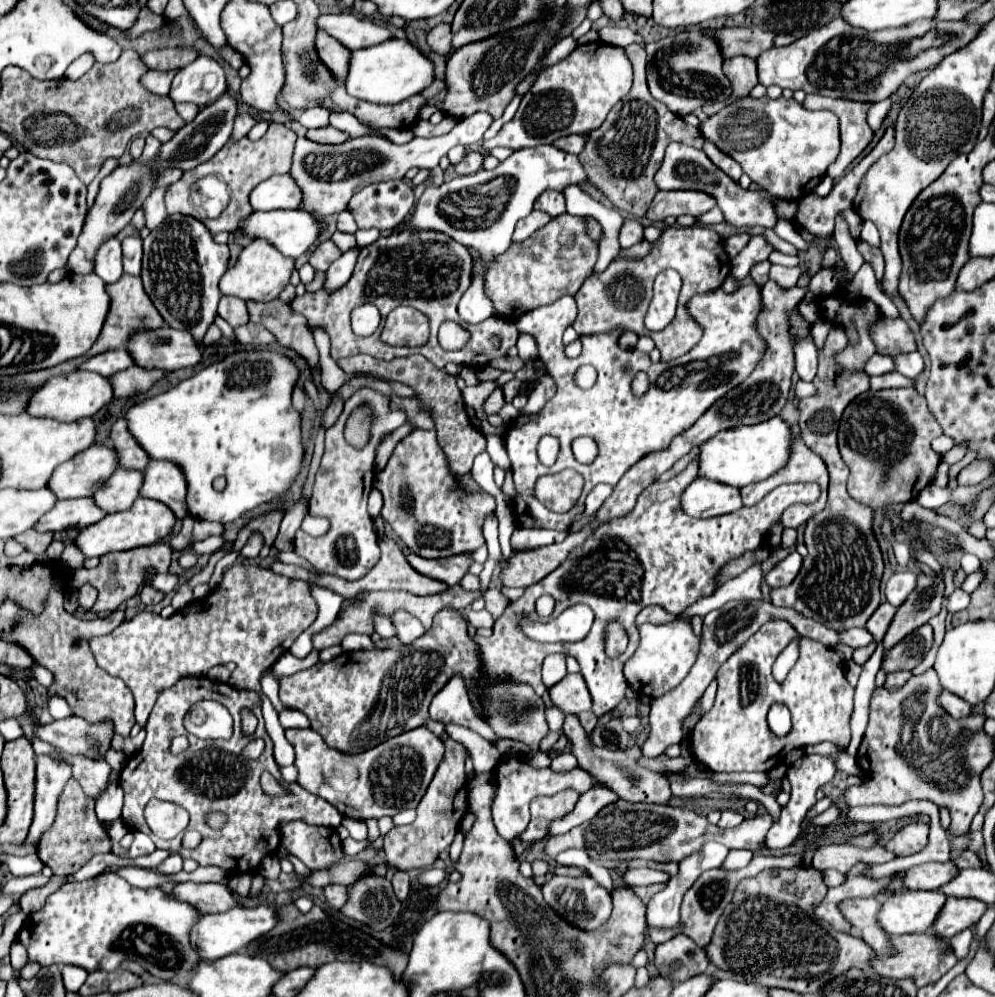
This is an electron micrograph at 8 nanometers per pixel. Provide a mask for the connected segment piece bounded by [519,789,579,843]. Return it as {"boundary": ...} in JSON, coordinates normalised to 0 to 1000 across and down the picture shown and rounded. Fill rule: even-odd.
{"boundary":[[[568,791],[556,799],[540,799],[534,805],[534,825],[530,834],[524,836],[524,844],[538,846],[552,838],[552,827],[558,821],[564,821],[572,817],[578,811],[578,805],[582,803],[582,795],[576,791]]]}

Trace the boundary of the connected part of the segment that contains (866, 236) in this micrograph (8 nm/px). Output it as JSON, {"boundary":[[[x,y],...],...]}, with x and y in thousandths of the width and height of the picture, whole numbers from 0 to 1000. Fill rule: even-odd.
{"boundary":[[[869,222],[869,224],[867,224],[865,240],[871,242],[873,246],[877,246],[877,248],[883,248],[883,234],[881,234],[881,228],[879,228],[875,222]]]}

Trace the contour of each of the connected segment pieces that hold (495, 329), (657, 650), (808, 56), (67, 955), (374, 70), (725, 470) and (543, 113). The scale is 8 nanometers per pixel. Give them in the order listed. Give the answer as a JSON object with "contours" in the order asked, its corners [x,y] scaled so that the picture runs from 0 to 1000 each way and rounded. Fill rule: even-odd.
{"contours":[[[[403,232],[403,234],[395,234],[391,238],[381,238],[377,244],[365,248],[361,252],[359,266],[357,266],[353,280],[343,290],[339,290],[337,294],[325,294],[325,292],[307,294],[305,298],[296,298],[292,308],[309,318],[313,330],[317,326],[327,328],[327,332],[333,338],[333,358],[335,360],[367,354],[367,356],[373,356],[379,360],[393,362],[397,358],[411,358],[415,354],[423,354],[441,370],[447,370],[449,364],[471,366],[471,368],[479,370],[479,368],[491,366],[499,358],[508,358],[510,352],[514,348],[518,348],[520,330],[516,324],[512,324],[508,320],[491,320],[491,322],[485,322],[483,326],[467,324],[465,328],[473,332],[473,342],[465,352],[445,352],[441,348],[441,344],[439,344],[441,326],[447,320],[455,320],[459,324],[463,322],[463,318],[459,314],[459,304],[461,304],[463,296],[467,294],[467,290],[471,288],[473,272],[475,272],[475,260],[473,260],[469,248],[461,246],[451,236],[447,236],[443,232]],[[363,304],[379,306],[385,320],[391,312],[395,312],[403,304],[429,314],[431,322],[433,322],[433,338],[431,338],[429,348],[425,348],[425,352],[399,352],[399,348],[387,346],[383,342],[383,328],[373,338],[359,338],[357,334],[349,334],[349,320],[353,316],[353,310]],[[493,336],[504,338],[506,344],[502,350],[493,348],[493,344],[491,344]]],[[[682,617],[674,625],[644,627],[644,645],[636,659],[632,659],[628,665],[628,681],[638,695],[660,701],[678,691],[690,679],[703,655],[703,639],[696,635],[694,623],[696,619]]],[[[841,17],[839,21],[819,29],[819,33],[813,33],[805,39],[801,39],[799,43],[791,45],[791,47],[777,47],[775,51],[771,51],[769,55],[765,55],[761,59],[761,67],[763,67],[763,83],[773,87],[773,85],[783,85],[785,89],[807,89],[809,93],[821,93],[827,97],[837,97],[837,99],[855,99],[855,101],[863,101],[863,103],[883,103],[887,99],[891,99],[897,91],[902,91],[902,87],[920,71],[928,71],[934,69],[938,65],[942,65],[948,57],[956,55],[960,49],[972,45],[972,41],[976,41],[976,37],[980,37],[980,33],[984,31],[984,25],[968,25],[964,21],[928,21],[928,23],[920,23],[920,25],[910,25],[904,29],[885,29],[885,31],[869,31],[863,27],[855,27],[851,25],[851,21],[847,21],[845,17]],[[930,35],[938,37],[940,47],[928,49],[924,53],[908,53],[908,47],[916,41],[916,39],[928,39]]],[[[106,874],[93,882],[81,886],[67,886],[59,894],[55,894],[45,910],[37,916],[31,916],[25,924],[23,934],[19,936],[19,946],[27,950],[29,964],[39,964],[41,968],[79,968],[87,974],[114,974],[120,970],[124,962],[138,964],[146,974],[154,980],[174,984],[184,982],[190,984],[202,964],[198,952],[192,948],[192,932],[202,922],[200,912],[192,906],[180,904],[174,898],[164,896],[160,890],[154,892],[138,892],[130,888],[118,874]]],[[[393,39],[373,49],[355,51],[351,75],[347,83],[349,83],[349,93],[353,93],[359,99],[381,105],[395,105],[415,95],[421,95],[425,89],[429,89],[435,83],[435,79],[437,79],[437,69],[431,57],[427,57],[409,39]]],[[[777,418],[761,426],[729,430],[705,446],[703,478],[725,482],[737,488],[749,488],[767,482],[791,466],[795,458],[795,446],[795,426],[789,424],[785,418]]],[[[606,41],[582,45],[572,57],[540,77],[534,91],[526,95],[518,117],[499,133],[499,137],[485,141],[485,151],[493,151],[495,147],[512,147],[520,151],[560,141],[566,135],[596,131],[608,121],[614,107],[632,93],[634,79],[634,63],[626,49]]]]}

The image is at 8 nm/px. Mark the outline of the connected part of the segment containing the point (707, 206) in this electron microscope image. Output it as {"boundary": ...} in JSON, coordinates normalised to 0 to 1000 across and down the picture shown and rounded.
{"boundary":[[[662,192],[656,200],[654,210],[650,212],[650,220],[666,222],[670,218],[682,216],[696,216],[703,218],[715,212],[721,202],[705,192]]]}

